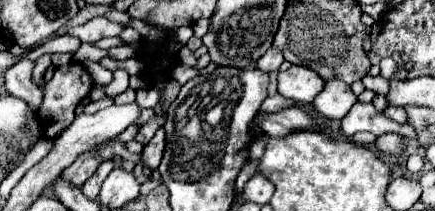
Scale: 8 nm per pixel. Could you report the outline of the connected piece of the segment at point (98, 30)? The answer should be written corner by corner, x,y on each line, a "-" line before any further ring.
94,17
94,19
90,19
88,23
70,29
68,35
78,37
82,43
94,43
94,41
98,41
98,39
102,39
102,37
120,35
122,29
124,29
122,25
112,23
112,21
108,21
106,17

